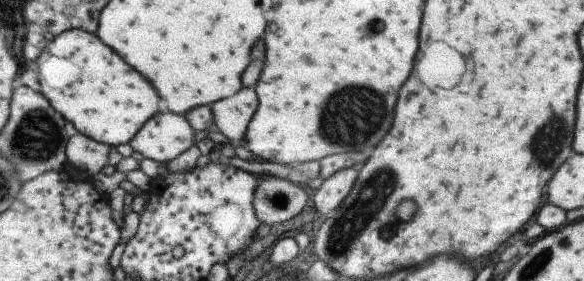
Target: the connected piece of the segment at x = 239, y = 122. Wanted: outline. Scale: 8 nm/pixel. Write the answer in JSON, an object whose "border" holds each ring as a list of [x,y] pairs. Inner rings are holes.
{"border":[[[243,88],[233,97],[211,106],[215,129],[228,139],[232,148],[242,145],[253,114],[257,112],[257,93],[253,88]]]}

